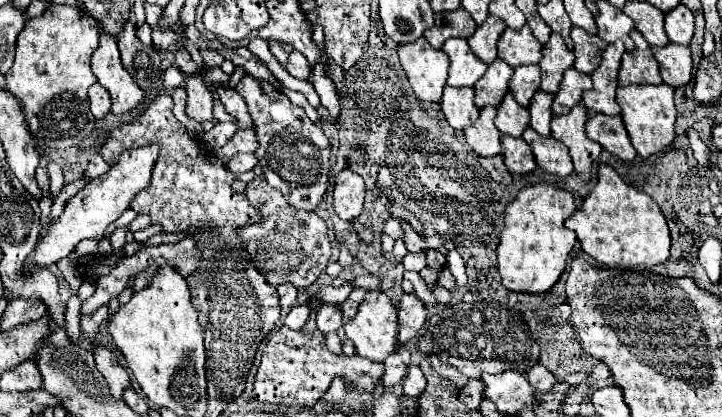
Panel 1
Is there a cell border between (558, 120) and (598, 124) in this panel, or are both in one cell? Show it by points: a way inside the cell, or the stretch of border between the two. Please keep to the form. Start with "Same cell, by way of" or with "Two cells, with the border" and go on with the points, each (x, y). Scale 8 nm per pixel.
Two cells, with the border (589, 113), (588, 121), (586, 124), (587, 137), (599, 143), (599, 145), (601, 145), (601, 147), (603, 147), (604, 150)

